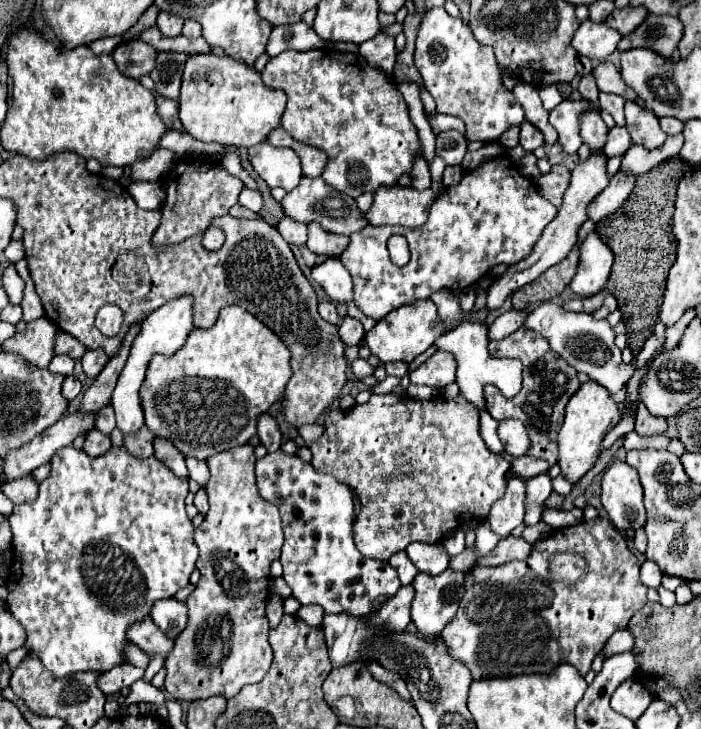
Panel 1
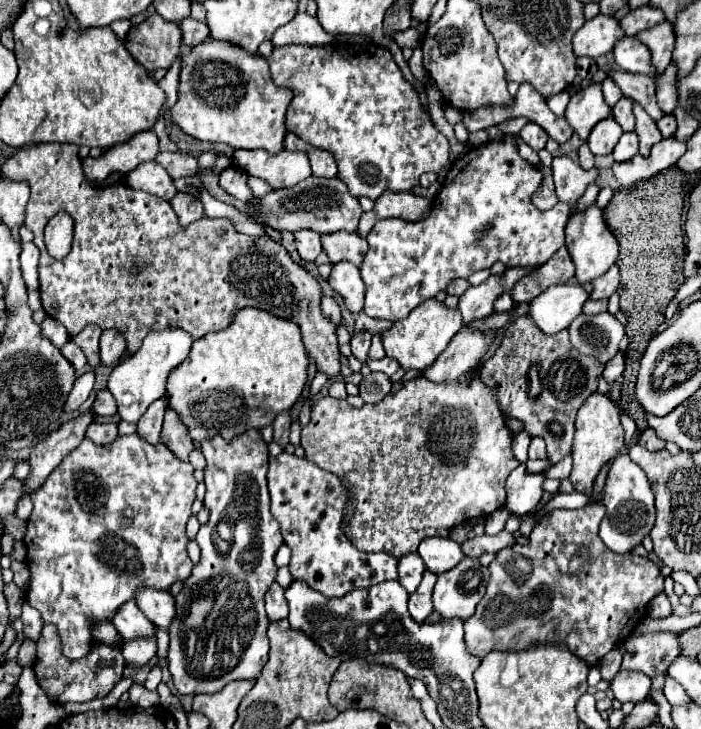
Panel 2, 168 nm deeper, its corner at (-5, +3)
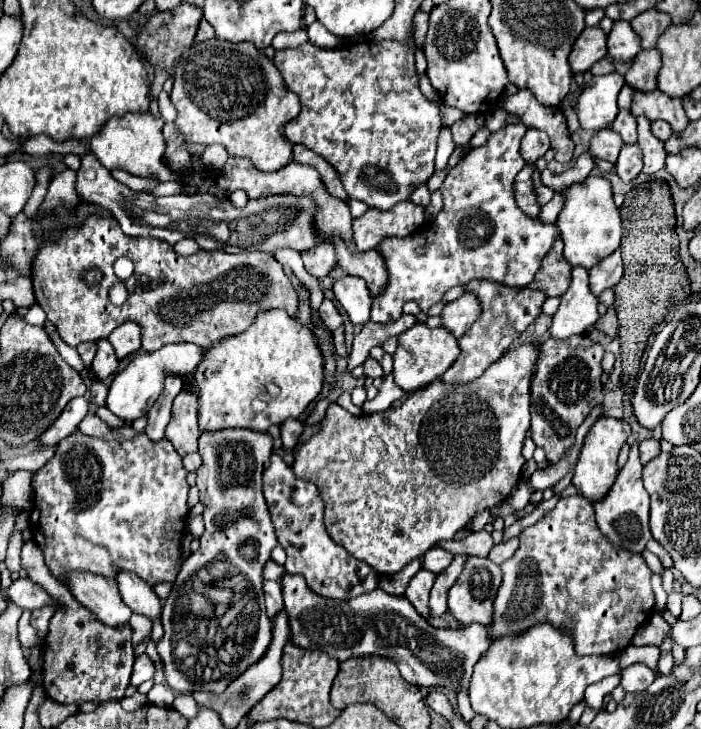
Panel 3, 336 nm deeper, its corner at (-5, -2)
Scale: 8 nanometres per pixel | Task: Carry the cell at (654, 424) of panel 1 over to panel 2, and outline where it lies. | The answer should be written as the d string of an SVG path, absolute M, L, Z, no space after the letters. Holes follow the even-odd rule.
M647 427L647 429L639 435L639 445L645 447L645 449L649 449L649 451L659 451L659 449L665 447L665 443L667 443L667 441L659 439L657 433L655 433L651 427Z

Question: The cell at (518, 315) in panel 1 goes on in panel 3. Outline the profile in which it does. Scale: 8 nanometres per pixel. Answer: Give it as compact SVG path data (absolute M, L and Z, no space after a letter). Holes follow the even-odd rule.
M573 268L571 284L561 296L557 314L553 316L553 338L569 338L573 334L585 334L599 318L597 296L589 292L589 272L585 268Z

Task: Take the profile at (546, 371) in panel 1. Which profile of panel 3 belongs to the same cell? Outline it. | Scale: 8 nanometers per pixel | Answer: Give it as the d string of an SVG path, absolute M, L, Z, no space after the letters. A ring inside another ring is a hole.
M587 334L565 340L547 340L541 344L541 356L531 382L531 438L547 452L547 460L555 464L565 448L575 442L575 432L589 416L589 412L603 402L601 384L603 348ZM539 400L539 414L537 414Z

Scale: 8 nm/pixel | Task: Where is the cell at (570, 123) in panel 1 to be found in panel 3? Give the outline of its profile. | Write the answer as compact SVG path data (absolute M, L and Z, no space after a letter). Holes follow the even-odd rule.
M615 70L605 76L593 76L591 80L593 84L585 86L585 90L579 96L577 116L579 116L581 128L601 130L611 126L611 122L619 112L617 96L625 86L625 78Z

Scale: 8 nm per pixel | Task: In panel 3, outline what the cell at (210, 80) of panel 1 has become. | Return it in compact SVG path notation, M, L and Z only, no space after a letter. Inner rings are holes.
M205 40L193 44L187 52L181 54L175 74L173 74L173 90L171 100L179 112L175 124L183 132L185 142L195 144L223 144L229 156L249 158L257 170L261 172L275 172L287 166L293 156L293 144L283 136L283 126L297 118L301 112L299 96L285 88L281 72L275 64L249 42L225 42L225 40Z

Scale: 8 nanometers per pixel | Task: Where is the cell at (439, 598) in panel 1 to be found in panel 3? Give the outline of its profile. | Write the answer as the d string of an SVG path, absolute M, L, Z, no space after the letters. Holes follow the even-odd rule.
M471 558L465 566L465 572L457 578L453 588L449 590L449 610L463 624L485 624L489 626L493 620L493 600L497 596L497 588L501 584L501 568L489 558Z

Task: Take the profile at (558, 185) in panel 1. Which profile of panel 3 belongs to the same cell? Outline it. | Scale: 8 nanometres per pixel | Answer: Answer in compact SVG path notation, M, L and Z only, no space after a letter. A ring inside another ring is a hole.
M525 164L525 168L517 174L515 178L515 200L517 200L517 206L531 218L537 218L541 206L537 204L537 198L535 198L535 192L533 192L533 182L531 182L531 174L533 174L533 166L531 164Z

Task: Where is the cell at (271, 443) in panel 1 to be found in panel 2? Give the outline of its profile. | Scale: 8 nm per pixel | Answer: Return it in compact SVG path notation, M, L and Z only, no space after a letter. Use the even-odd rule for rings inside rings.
M287 411L277 415L277 419L273 421L273 441L281 447L289 443L289 425L291 425L291 417Z

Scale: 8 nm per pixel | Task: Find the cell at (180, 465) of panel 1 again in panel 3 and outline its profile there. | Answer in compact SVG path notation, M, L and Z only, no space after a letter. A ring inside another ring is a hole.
M181 390L173 400L173 416L165 428L165 438L169 438L175 450L185 456L189 452L197 452L199 434L197 394L191 390Z

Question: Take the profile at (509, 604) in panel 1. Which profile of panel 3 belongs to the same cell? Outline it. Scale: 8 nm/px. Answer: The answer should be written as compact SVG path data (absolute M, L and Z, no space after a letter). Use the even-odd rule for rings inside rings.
M579 494L561 498L551 512L519 534L519 542L521 544L517 552L501 564L503 582L495 598L491 638L499 638L511 632L517 634L535 624L549 622L555 628L567 630L575 636L575 650L579 656L603 656L625 650L637 628L653 612L655 598L651 588L651 570L641 556L633 556L633 552L625 552L625 548L613 548L613 544L601 536L593 504Z

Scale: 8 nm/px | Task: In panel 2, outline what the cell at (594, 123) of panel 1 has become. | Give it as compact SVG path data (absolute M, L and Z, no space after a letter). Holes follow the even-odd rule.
M611 117L611 119L597 123L597 127L593 127L593 131L587 139L587 145L593 151L593 155L609 155L613 151L613 147L617 145L621 135L623 135L623 129Z

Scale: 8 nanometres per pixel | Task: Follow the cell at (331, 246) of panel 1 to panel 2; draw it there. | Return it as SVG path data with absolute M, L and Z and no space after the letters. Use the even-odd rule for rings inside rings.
M347 231L321 235L321 243L323 243L323 249L331 263L349 261L359 267L363 255L367 251L367 239L361 235L355 235L355 233L347 233Z

